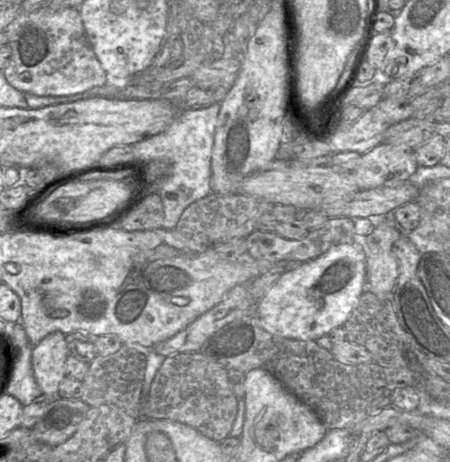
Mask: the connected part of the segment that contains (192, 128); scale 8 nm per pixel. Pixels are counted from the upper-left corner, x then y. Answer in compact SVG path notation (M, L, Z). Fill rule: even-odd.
M220 103L202 109L182 109L172 124L163 132L131 145L136 159L146 164L159 160L170 164L170 174L160 181L160 196L164 221L162 228L175 229L184 210L195 201L212 193L210 185L211 156Z

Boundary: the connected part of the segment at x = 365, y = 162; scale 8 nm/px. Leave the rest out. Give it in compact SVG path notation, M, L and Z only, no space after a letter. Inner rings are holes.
M380 143L361 155L353 173L359 190L366 190L410 180L418 166L413 150Z

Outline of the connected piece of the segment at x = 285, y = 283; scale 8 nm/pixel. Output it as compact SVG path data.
M355 242L336 244L319 257L285 271L258 301L255 317L263 329L276 336L316 341L332 329L345 324L364 291L366 291L366 256L362 244Z

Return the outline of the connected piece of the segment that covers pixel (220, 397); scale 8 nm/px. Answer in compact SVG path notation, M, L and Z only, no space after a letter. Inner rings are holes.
M199 351L166 357L152 380L147 398L141 395L141 418L171 419L187 424L218 443L230 437L237 414L237 399L229 385L227 370Z

